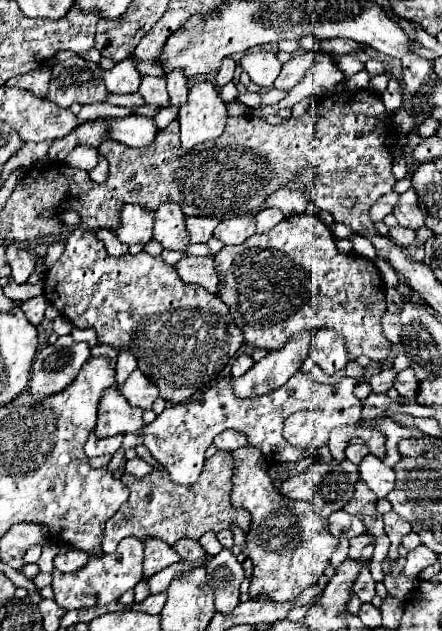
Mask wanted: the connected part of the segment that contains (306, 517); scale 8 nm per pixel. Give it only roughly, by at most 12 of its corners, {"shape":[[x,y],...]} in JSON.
{"shape":[[233,451],[233,503],[253,517],[249,595],[295,599],[339,539],[281,497],[261,451]]}

